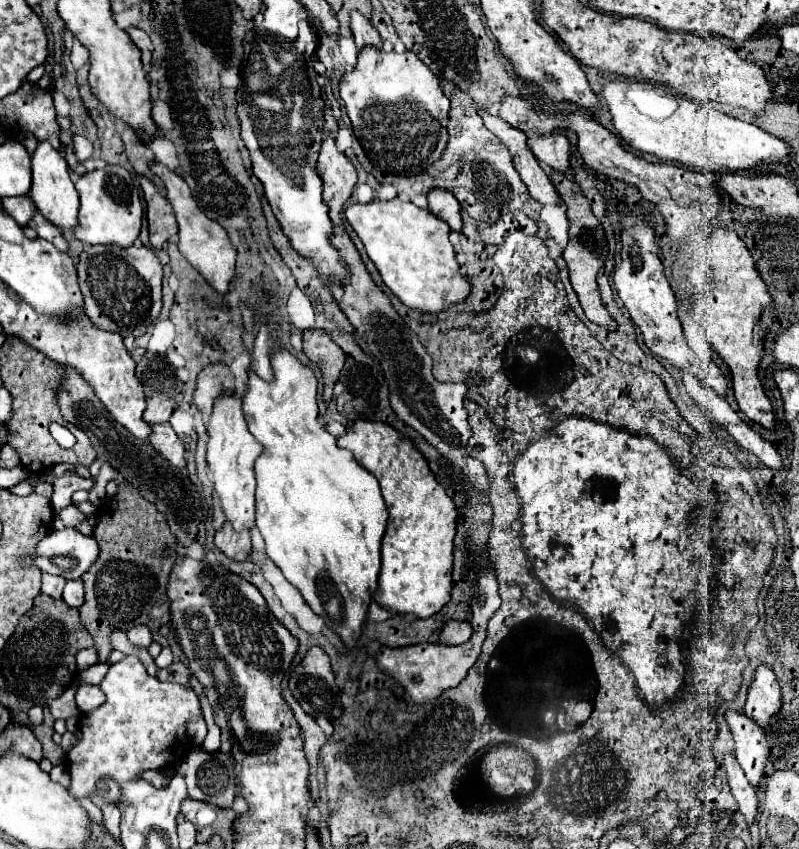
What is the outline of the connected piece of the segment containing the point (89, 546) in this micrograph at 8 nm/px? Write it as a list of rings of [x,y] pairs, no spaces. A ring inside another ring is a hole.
[[[60,529],[40,541],[34,565],[66,579],[80,579],[96,559],[98,543],[92,535],[84,535],[76,529]]]

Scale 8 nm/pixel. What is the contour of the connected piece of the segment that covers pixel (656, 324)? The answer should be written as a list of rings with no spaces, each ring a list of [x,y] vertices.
[[[626,213],[626,217],[620,223],[622,223],[624,253],[620,255],[622,263],[616,267],[612,279],[614,279],[614,285],[618,289],[618,297],[622,299],[624,307],[628,309],[632,321],[640,327],[644,343],[648,345],[648,349],[654,355],[668,359],[674,367],[694,375],[704,387],[710,387],[720,397],[726,397],[726,391],[728,391],[726,375],[720,371],[720,367],[716,363],[712,367],[704,369],[702,363],[698,363],[694,351],[686,343],[686,337],[682,333],[682,325],[680,325],[678,315],[676,315],[676,299],[674,299],[674,293],[670,289],[670,283],[664,275],[664,267],[662,267],[662,261],[658,257],[654,229],[652,229],[650,221],[638,217],[638,215]]]

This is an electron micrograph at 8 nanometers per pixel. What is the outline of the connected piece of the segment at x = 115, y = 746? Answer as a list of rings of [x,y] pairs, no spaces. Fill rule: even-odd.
[[[128,655],[124,661],[112,665],[108,675],[102,679],[100,687],[106,693],[106,703],[80,717],[82,739],[66,755],[68,771],[70,771],[70,777],[72,777],[70,793],[76,799],[88,797],[90,793],[94,793],[96,783],[102,781],[102,779],[112,779],[114,783],[132,781],[132,779],[140,779],[140,773],[146,771],[146,769],[160,769],[164,765],[176,763],[184,755],[184,751],[176,749],[176,753],[174,753],[174,751],[170,751],[172,745],[174,743],[176,745],[188,743],[188,735],[186,735],[188,719],[190,719],[190,715],[200,715],[202,713],[198,695],[192,689],[184,689],[182,685],[176,685],[176,683],[158,681],[156,677],[148,675],[142,661],[138,657],[132,657],[132,655]]]

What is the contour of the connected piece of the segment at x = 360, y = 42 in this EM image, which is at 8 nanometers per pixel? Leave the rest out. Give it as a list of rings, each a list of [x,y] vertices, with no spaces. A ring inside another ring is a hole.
[[[352,11],[350,13],[350,27],[352,27],[354,41],[356,41],[358,49],[362,49],[364,45],[382,47],[382,39],[380,39],[378,31],[374,29],[374,25],[360,11]]]

